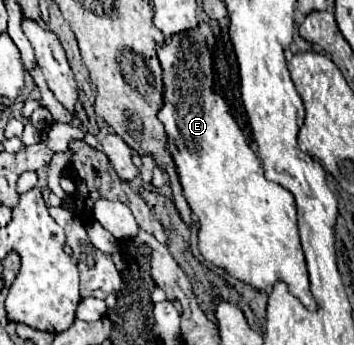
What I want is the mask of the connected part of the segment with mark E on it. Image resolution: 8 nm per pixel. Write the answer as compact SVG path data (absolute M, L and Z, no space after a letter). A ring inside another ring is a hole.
M198 23L196 27L170 35L162 45L156 47L158 61L162 65L164 79L164 103L158 111L158 119L166 129L166 149L172 155L184 197L198 219L198 249L206 261L224 267L232 277L252 285L258 291L270 291L278 279L290 285L294 297L314 311L316 301L310 295L310 281L306 275L306 261L300 247L296 205L288 189L272 183L264 177L262 163L250 149L242 129L238 127L228 101L214 91L214 69L212 69L212 45L216 43L212 27Z

